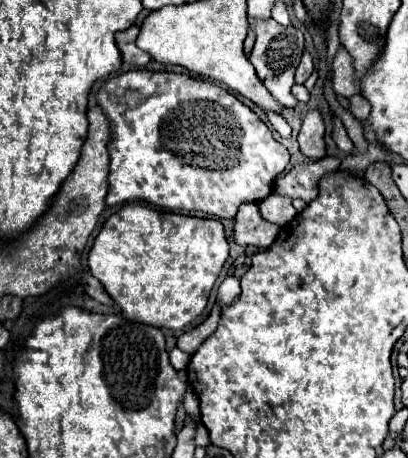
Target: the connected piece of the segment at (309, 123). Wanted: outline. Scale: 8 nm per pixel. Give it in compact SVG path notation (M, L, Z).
M309 110L303 118L303 126L299 132L299 146L301 152L311 160L319 160L325 156L323 134L325 134L325 124L319 110Z

